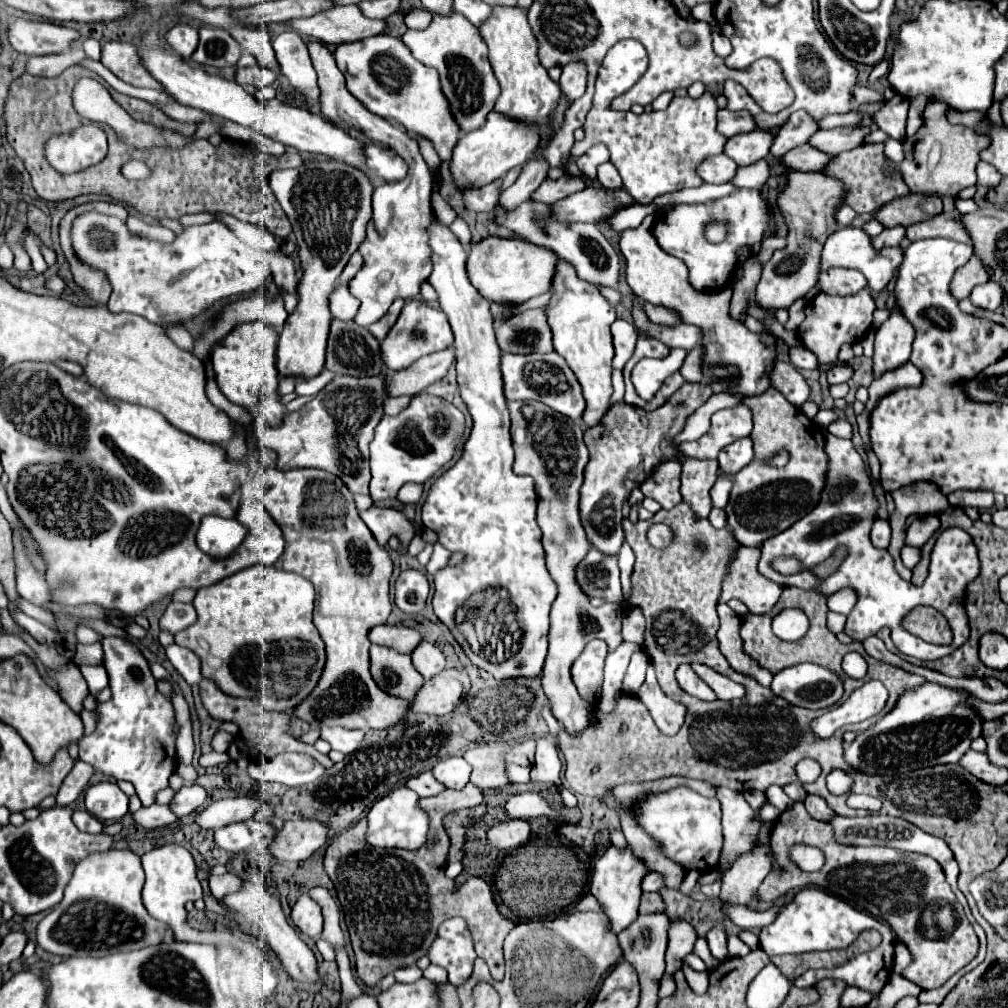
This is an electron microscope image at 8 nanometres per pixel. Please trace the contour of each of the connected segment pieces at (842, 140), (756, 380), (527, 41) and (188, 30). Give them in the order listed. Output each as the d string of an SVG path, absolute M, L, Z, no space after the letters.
M855 126L855 128L833 128L833 130L819 130L815 138L811 138L811 146L837 156L841 152L849 152L857 146L865 144L865 138L871 134L871 128L867 126Z
M647 216L639 228L629 228L621 232L619 238L619 250L625 258L625 278L635 292L645 302L651 302L655 306L673 308L681 314L681 320L685 324L695 324L703 330L703 342L705 348L703 356L703 382L707 382L713 392L739 392L743 396L761 394L767 390L769 384L769 372L775 360L775 340L769 334L753 334L749 332L741 320L729 318L729 302L731 302L731 288L723 288L719 292L697 292L687 282L687 266L675 258L667 256L655 236L653 236L653 224L655 216Z
M495 6L491 16L481 22L479 32L489 46L489 62L493 66L495 78L501 84L501 96L495 104L495 110L515 120L537 124L539 128L547 126L549 114L557 106L561 88L549 78L547 70L539 64L539 42L527 22L527 10L513 6Z
M177 24L173 26L169 32L167 32L167 42L169 46L181 54L183 58L191 58L191 54L195 52L197 48L197 42L199 42L199 34L197 34L197 28L189 26L189 24Z

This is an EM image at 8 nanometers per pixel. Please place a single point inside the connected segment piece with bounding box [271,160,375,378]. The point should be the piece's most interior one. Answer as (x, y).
(328, 202)

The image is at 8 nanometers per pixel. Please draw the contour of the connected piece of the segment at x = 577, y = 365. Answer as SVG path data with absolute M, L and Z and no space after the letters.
M559 262L559 270L555 272L553 282L553 296L547 304L547 318L553 332L553 346L555 350L567 360L569 368L575 372L587 408L583 412L583 424L593 428L603 422L603 416L611 408L611 360L613 360L613 336L609 326L615 322L613 306L599 294L599 290L577 278L575 270L567 262Z

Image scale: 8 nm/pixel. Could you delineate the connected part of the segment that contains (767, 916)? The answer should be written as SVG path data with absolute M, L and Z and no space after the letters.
M773 904L773 906L771 906L769 910L765 910L765 912L749 912L747 906L731 906L729 912L727 912L727 916L729 916L737 926L749 930L749 928L755 928L755 926L767 926L767 924L771 924L771 922L777 918L779 910L781 910L781 908L779 908L777 904Z

